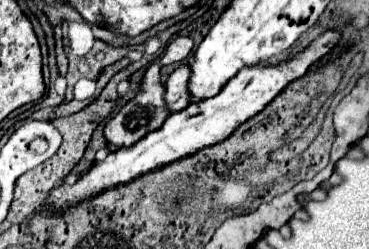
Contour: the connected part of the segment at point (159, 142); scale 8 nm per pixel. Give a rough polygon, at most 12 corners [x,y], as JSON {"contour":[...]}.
{"contour":[[320,35],[274,67],[240,71],[94,163],[48,207],[76,205],[224,141],[336,45]]}

